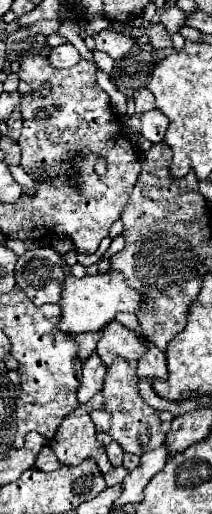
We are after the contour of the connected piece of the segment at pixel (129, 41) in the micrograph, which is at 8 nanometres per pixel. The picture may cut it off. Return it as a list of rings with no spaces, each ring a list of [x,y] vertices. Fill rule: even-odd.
[[[110,29],[98,33],[94,39],[96,39],[96,47],[98,47],[98,51],[108,53],[114,61],[118,61],[122,55],[126,55],[126,53],[130,51],[130,47],[136,43],[132,37],[114,33],[114,31],[110,31]]]

